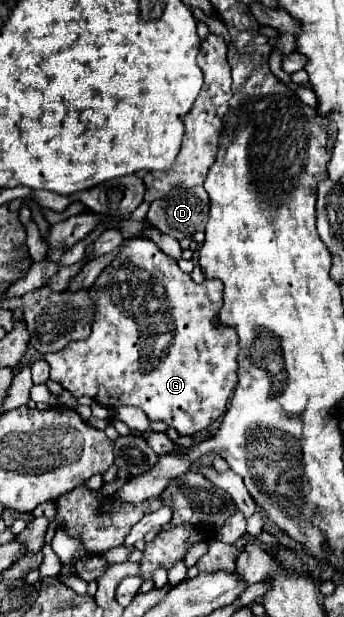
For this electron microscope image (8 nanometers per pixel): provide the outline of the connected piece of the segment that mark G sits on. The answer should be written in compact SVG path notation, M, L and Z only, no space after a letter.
M134 237L90 287L90 297L96 301L92 335L86 341L72 341L58 353L44 355L52 381L60 383L76 399L86 395L108 409L120 405L138 407L150 421L164 421L180 435L196 435L224 415L228 397L236 387L238 335L234 329L220 329L214 323L222 307L222 281L206 279L194 283L152 241Z

